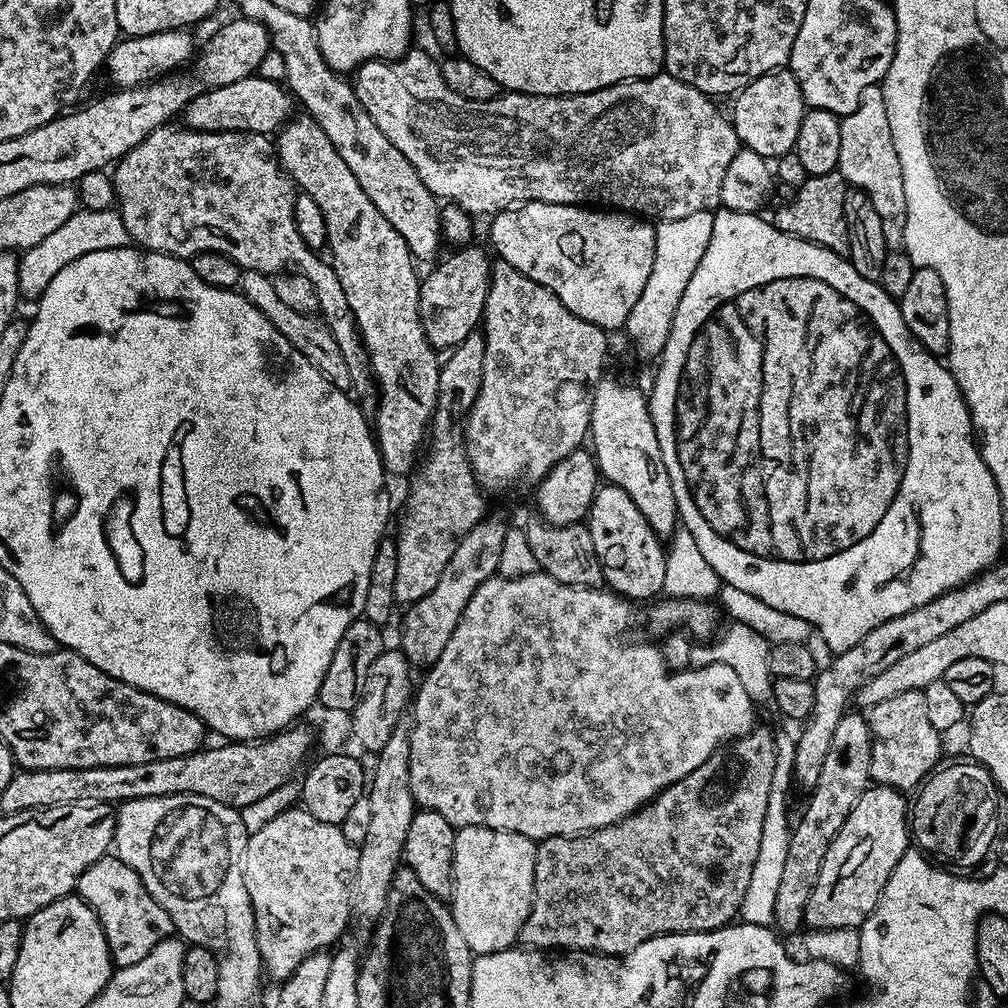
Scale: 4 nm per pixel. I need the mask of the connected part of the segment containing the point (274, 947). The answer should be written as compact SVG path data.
M293 806L278 814L278 818L270 818L262 830L249 835L242 854L242 882L246 882L246 894L250 896L254 910L256 945L267 979L269 976L277 982L288 980L307 956L331 949L341 939L339 936L344 927L350 924L352 880L358 870L360 850L348 841L344 830L339 824L318 822L314 814L305 812L303 807Z

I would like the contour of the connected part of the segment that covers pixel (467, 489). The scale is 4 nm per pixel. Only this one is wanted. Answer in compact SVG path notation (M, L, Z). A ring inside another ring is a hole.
M483 331L471 332L445 356L448 357L443 357L438 374L438 398L426 437L426 451L411 473L412 485L404 500L400 529L394 532L398 550L394 598L400 606L418 603L426 598L426 594L430 594L430 590L434 590L434 586L438 586L438 578L442 578L446 562L454 558L458 542L462 542L464 535L474 530L474 526L478 526L486 516L485 493L476 482L468 452L464 449L463 425L482 386Z

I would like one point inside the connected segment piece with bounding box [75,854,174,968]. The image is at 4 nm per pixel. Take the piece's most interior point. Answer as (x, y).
(133, 923)

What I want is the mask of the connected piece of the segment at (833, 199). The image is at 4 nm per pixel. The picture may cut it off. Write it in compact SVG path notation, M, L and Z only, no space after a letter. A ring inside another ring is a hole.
M839 170L830 174L809 176L800 188L795 189L792 200L779 205L780 209L770 216L770 222L780 232L797 236L800 240L809 240L811 244L817 244L834 254L847 257L848 227L844 207L849 186Z

